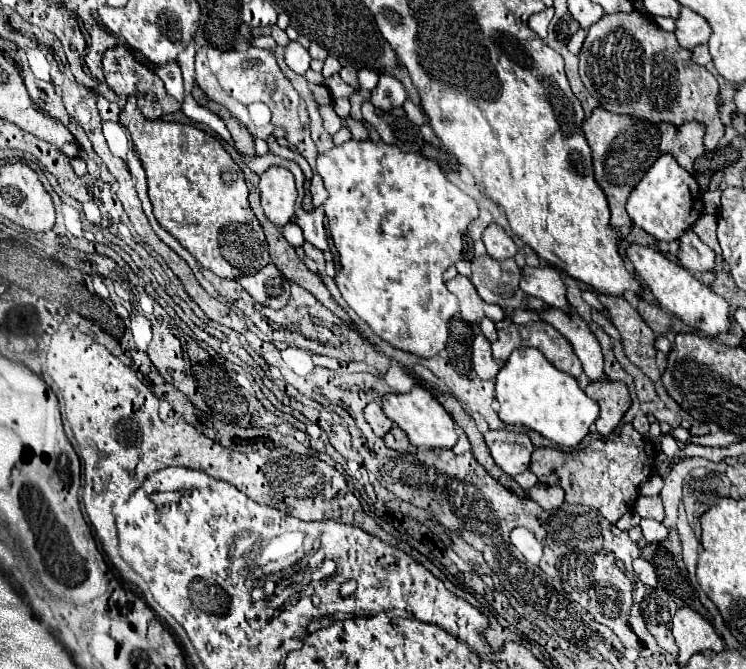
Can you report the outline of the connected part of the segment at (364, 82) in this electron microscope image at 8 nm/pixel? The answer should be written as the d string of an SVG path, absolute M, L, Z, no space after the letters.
M359 71L359 87L367 87L369 91L377 85L377 73L375 71Z

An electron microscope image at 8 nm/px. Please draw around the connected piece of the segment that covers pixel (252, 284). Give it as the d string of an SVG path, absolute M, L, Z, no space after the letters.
M269 263L255 275L241 277L239 283L261 305L267 305L271 309L283 309L289 303L289 279L283 277L283 273L273 263Z

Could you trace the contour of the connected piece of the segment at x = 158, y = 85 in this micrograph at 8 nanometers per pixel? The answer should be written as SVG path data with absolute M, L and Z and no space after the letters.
M117 45L117 47L109 49L109 51L105 51L105 55L103 55L103 71L105 71L107 85L109 85L115 93L119 93L119 95L125 95L125 97L135 95L135 97L137 97L137 107L139 107L139 111L141 111L147 119L151 119L151 121L153 121L153 119L159 119L161 115L175 113L175 111L181 109L181 105L177 103L177 99L167 93L161 77L159 77L153 69L149 69L145 63L137 61L135 55L133 55L127 47L123 47L123 45Z

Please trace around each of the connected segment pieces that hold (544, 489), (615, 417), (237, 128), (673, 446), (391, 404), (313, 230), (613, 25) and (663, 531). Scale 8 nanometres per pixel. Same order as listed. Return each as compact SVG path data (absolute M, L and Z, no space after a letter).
M537 483L537 487L531 489L529 497L533 501L537 501L545 511L553 511L553 509L561 507L565 501L565 493L561 487L551 487L551 485L543 485L543 483Z
M597 381L597 383L591 383L585 389L585 393L593 401L597 401L599 407L601 407L601 415L595 423L597 431L603 437L609 437L615 431L615 427L619 425L619 421L623 419L629 405L631 405L627 385L621 383L621 381Z
M211 99L205 101L205 107L211 109L213 113L217 113L217 115L225 121L225 125L227 125L233 141L235 141L235 147L237 147L241 153L247 153L247 155L253 155L253 153L255 153L251 133L249 133L229 111L225 111L225 107L221 107L219 103L215 103L215 101L211 101Z
M665 437L663 443L661 443L661 451L669 457L669 459L675 459L679 455L679 447L677 447L677 441L673 437Z
M415 385L409 393L387 393L383 397L383 413L397 423L409 437L415 447L429 449L451 449L457 443L457 429L453 417L445 411L445 407L421 385Z
M297 197L295 217L297 217L297 225L303 229L305 239L307 239L309 243L313 243L317 249L327 251L329 245L327 245L327 235L325 235L325 227L323 227L323 221L325 221L325 211L323 211L323 207L317 207L317 209L313 209L313 211L305 212Z
M615 13L615 15L603 15L599 23L595 23L583 41L581 53L579 53L579 75L585 83L587 91L599 101L601 107L605 107L611 113L617 115L635 115L649 119L653 123L687 123L687 121L699 121L707 125L705 145L709 151L717 147L717 141L723 137L723 123L717 115L717 95L719 95L719 83L717 79L705 69L697 67L691 61L691 51L679 47L673 33L663 31L643 13Z
M641 519L639 523L641 531L643 531L643 537L647 543L659 543L667 537L667 527L659 521L653 521L653 519Z

